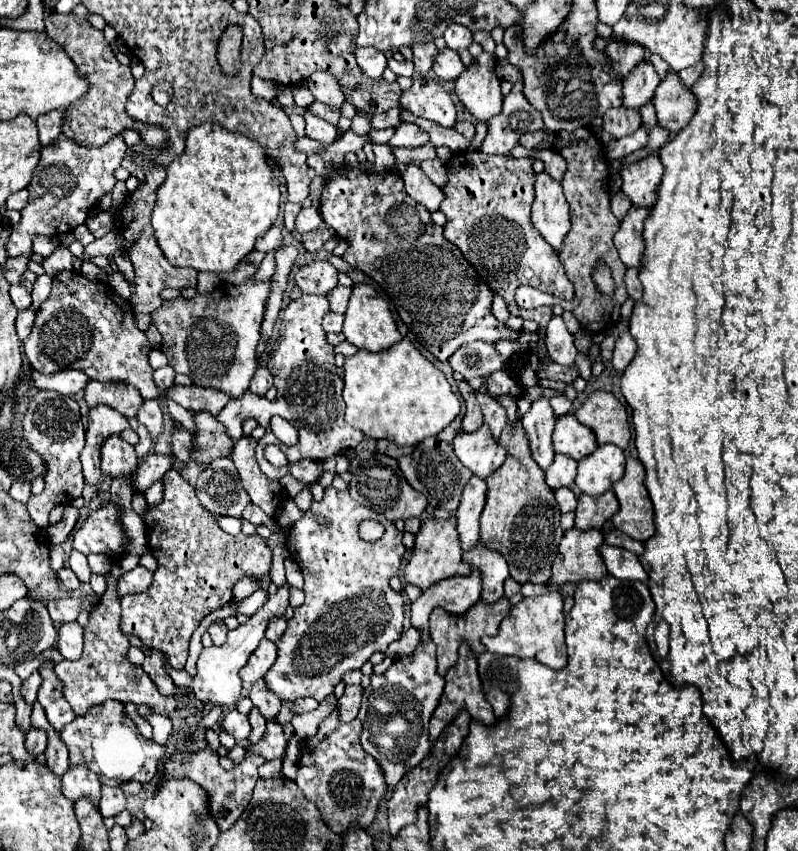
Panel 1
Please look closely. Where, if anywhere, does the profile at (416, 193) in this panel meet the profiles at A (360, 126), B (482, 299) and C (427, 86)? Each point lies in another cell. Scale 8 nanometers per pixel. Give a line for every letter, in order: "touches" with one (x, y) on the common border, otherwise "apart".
A: apart
B: touches (411, 197)
C: apart

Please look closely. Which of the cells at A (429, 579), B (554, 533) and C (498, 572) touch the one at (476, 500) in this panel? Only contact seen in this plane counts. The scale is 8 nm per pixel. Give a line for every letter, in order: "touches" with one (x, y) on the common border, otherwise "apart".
A: touches (456, 533)
B: touches (482, 510)
C: touches (472, 548)

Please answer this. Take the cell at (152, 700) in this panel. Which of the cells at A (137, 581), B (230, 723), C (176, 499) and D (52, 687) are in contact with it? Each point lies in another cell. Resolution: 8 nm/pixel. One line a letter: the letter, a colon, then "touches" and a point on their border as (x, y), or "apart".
A: touches (115, 590)
B: apart
C: touches (120, 617)
D: touches (63, 690)

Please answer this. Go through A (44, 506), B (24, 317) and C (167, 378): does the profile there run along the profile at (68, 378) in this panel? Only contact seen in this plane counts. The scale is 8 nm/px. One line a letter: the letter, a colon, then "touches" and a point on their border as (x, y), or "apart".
A: touches (58, 392)
B: apart
C: apart

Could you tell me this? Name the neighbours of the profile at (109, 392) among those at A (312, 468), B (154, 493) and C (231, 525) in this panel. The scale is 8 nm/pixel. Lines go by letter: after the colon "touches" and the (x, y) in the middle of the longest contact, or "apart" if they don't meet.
A: apart
B: apart
C: apart

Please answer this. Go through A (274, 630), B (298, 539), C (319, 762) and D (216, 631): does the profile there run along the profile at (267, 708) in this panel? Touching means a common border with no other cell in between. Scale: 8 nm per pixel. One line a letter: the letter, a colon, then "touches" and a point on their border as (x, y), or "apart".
A: apart
B: touches (270, 692)
C: apart
D: apart

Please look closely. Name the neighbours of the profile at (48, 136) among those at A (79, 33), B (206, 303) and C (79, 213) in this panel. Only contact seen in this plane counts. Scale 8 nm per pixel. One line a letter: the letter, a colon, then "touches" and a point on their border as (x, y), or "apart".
A: touches (61, 122)
B: apart
C: touches (52, 144)

